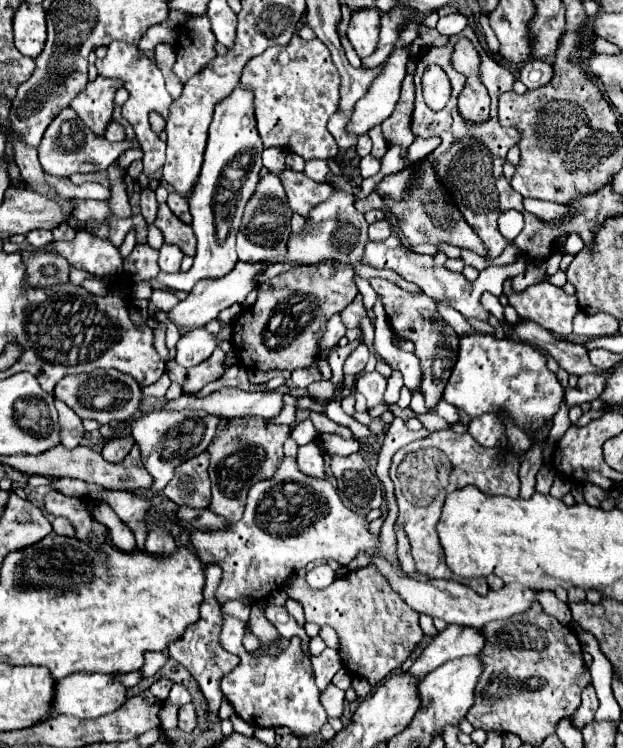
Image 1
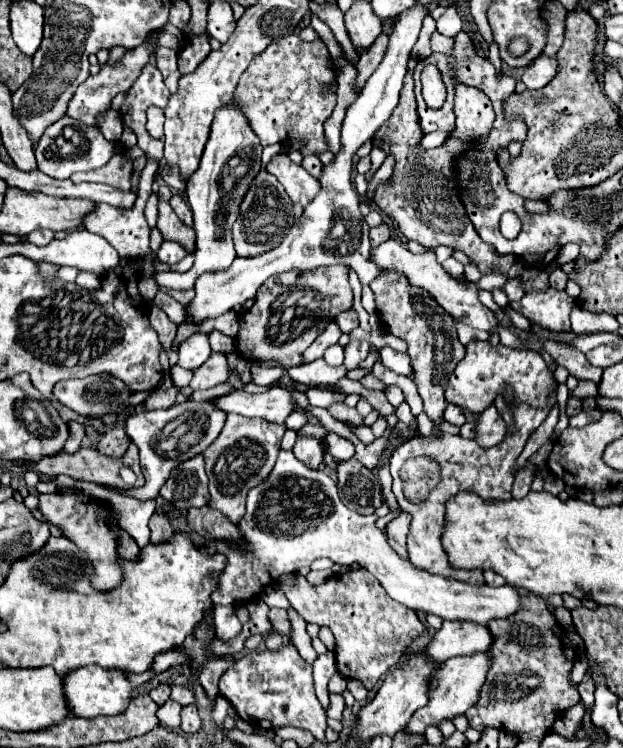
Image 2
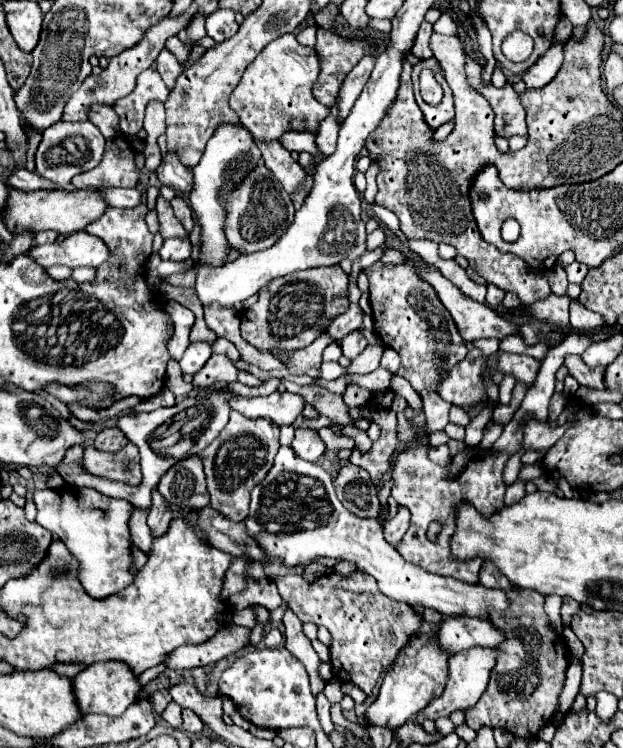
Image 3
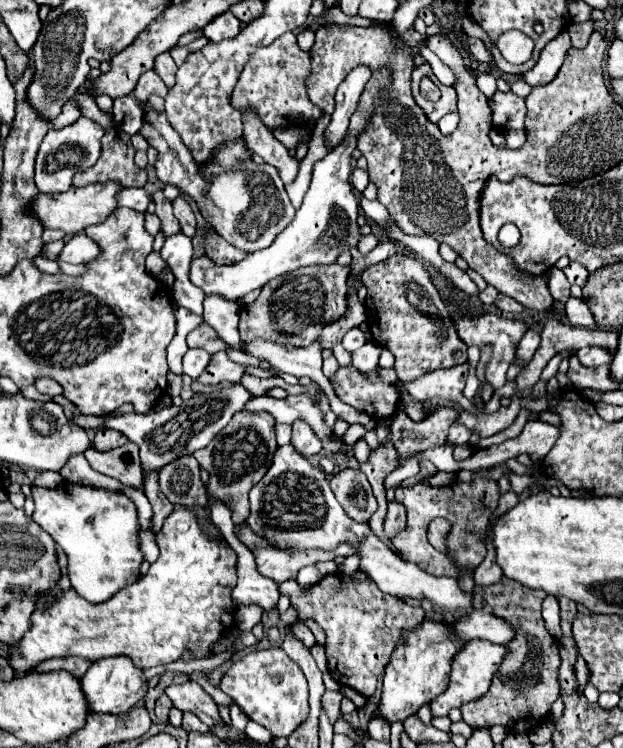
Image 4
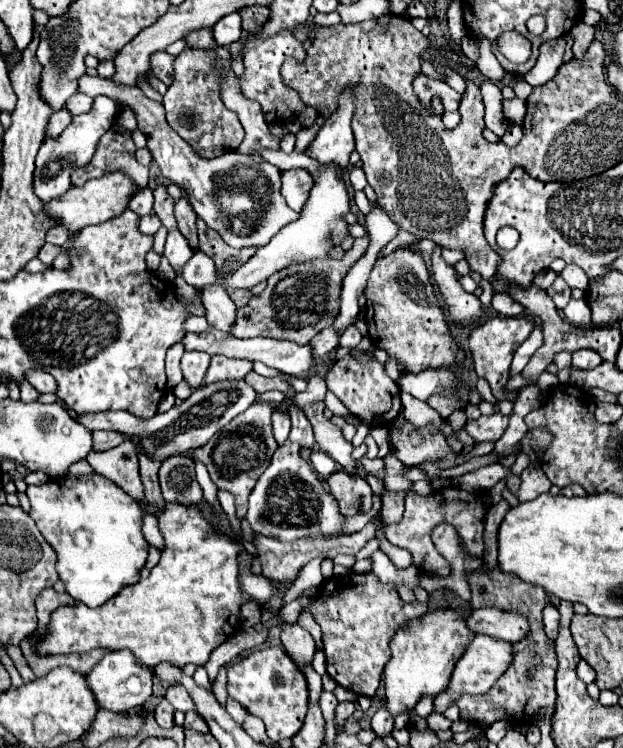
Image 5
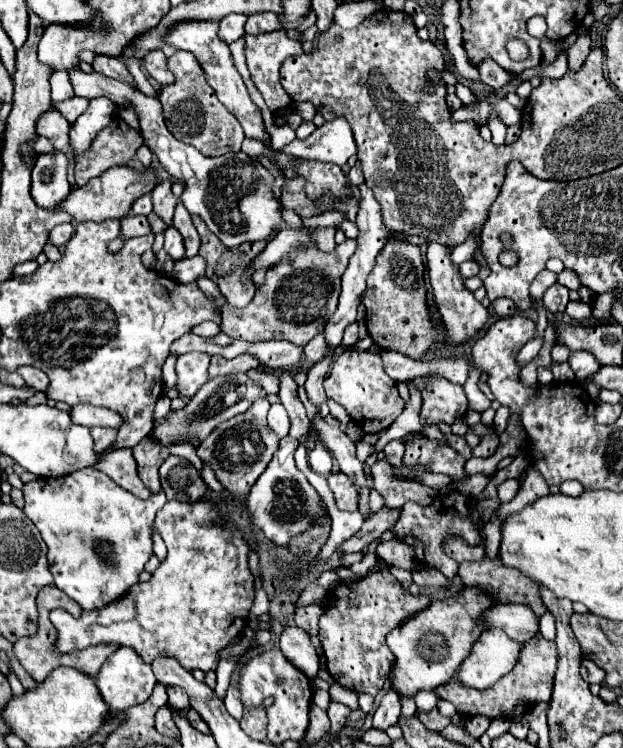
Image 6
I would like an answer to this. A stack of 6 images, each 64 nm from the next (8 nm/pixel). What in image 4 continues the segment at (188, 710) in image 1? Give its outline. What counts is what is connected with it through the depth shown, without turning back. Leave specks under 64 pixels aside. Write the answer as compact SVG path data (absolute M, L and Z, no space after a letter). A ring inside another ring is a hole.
M184 712L184 720L182 720L182 728L184 730L198 730L198 732L208 732L210 728L206 724L202 724L192 712Z

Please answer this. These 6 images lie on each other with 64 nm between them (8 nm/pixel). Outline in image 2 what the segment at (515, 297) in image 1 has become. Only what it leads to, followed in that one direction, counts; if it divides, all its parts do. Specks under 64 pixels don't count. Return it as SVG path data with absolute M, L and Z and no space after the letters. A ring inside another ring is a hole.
M558 290L532 292L516 304L510 304L516 312L520 312L530 322L548 328L552 332L570 332L570 312L572 298Z

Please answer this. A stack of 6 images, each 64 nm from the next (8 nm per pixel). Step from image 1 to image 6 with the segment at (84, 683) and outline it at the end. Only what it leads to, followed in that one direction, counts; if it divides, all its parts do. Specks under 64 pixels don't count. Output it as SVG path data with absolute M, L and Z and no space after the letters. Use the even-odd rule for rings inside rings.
M120 646L112 656L108 656L108 660L104 662L104 666L100 668L100 672L94 680L96 680L96 686L98 686L104 702L114 712L120 712L120 710L146 702L156 684L152 668L144 660L140 660L140 656L136 656L136 652L132 652L132 648L124 648L124 646Z

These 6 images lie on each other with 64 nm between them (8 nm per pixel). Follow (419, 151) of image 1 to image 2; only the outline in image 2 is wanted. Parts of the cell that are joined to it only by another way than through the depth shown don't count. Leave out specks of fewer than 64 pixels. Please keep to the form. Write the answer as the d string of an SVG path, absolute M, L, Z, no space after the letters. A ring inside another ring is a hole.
M432 132L432 134L426 134L422 138L422 148L436 148L436 146L442 146L448 138L448 132Z

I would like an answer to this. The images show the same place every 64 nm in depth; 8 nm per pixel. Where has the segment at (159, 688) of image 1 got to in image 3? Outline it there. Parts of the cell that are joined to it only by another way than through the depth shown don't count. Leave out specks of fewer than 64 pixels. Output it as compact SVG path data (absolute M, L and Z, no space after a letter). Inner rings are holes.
M160 690L160 692L156 692L154 696L152 696L152 704L154 704L154 710L156 710L156 714L162 714L164 710L166 710L166 706L170 704L170 696L168 696L168 692L166 690Z

